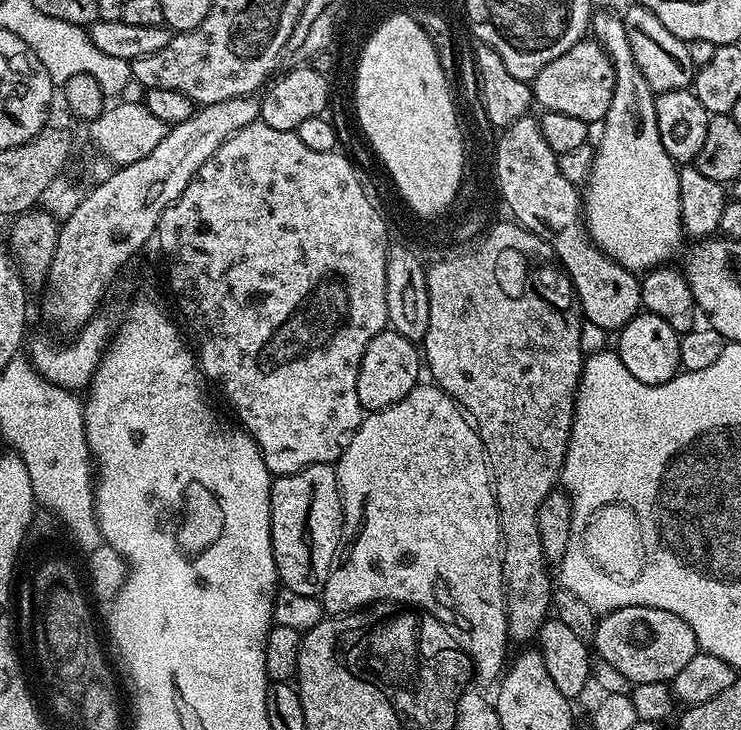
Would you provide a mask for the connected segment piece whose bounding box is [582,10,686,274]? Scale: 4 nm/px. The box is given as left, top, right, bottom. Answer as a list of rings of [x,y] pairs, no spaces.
[[[593,11],[590,32],[612,58],[614,74],[614,98],[610,98],[610,110],[602,121],[604,133],[600,136],[592,157],[592,173],[588,176],[582,192],[584,225],[588,228],[592,241],[612,260],[619,262],[631,272],[643,274],[650,268],[667,265],[668,260],[686,240],[686,233],[680,221],[680,168],[675,160],[666,154],[662,138],[658,138],[658,118],[656,117],[656,96],[652,88],[642,78],[638,62],[634,62],[634,50],[630,38],[626,38],[623,15],[617,12]]]

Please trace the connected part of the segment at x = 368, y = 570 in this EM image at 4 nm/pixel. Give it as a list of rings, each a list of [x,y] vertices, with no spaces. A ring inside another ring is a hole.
[[[432,382],[417,384],[402,402],[394,406],[386,406],[377,412],[370,412],[360,421],[354,438],[344,448],[344,453],[334,465],[336,477],[340,483],[340,499],[344,501],[344,518],[349,529],[356,528],[356,537],[348,548],[348,557],[341,559],[335,565],[326,582],[322,593],[322,603],[325,613],[340,618],[343,612],[352,612],[355,608],[364,608],[367,604],[376,604],[379,600],[397,600],[400,604],[417,604],[417,609],[423,610],[427,615],[443,624],[447,624],[453,633],[458,634],[461,648],[472,660],[474,676],[477,681],[484,684],[499,681],[509,659],[508,623],[506,610],[508,601],[504,595],[504,571],[502,570],[502,541],[500,538],[500,511],[496,505],[496,493],[492,486],[492,473],[488,457],[484,455],[484,447],[480,436],[469,417],[465,415],[459,404],[446,395],[443,390]]]

